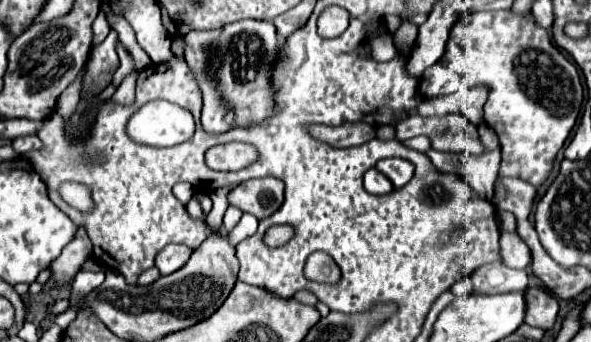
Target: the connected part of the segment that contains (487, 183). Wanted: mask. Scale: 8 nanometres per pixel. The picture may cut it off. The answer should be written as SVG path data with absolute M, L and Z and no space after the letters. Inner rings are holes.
M500 147L477 159L473 159L473 155L447 155L435 149L427 151L427 155L441 173L461 175L481 199L489 201L493 197L493 183L501 163Z

